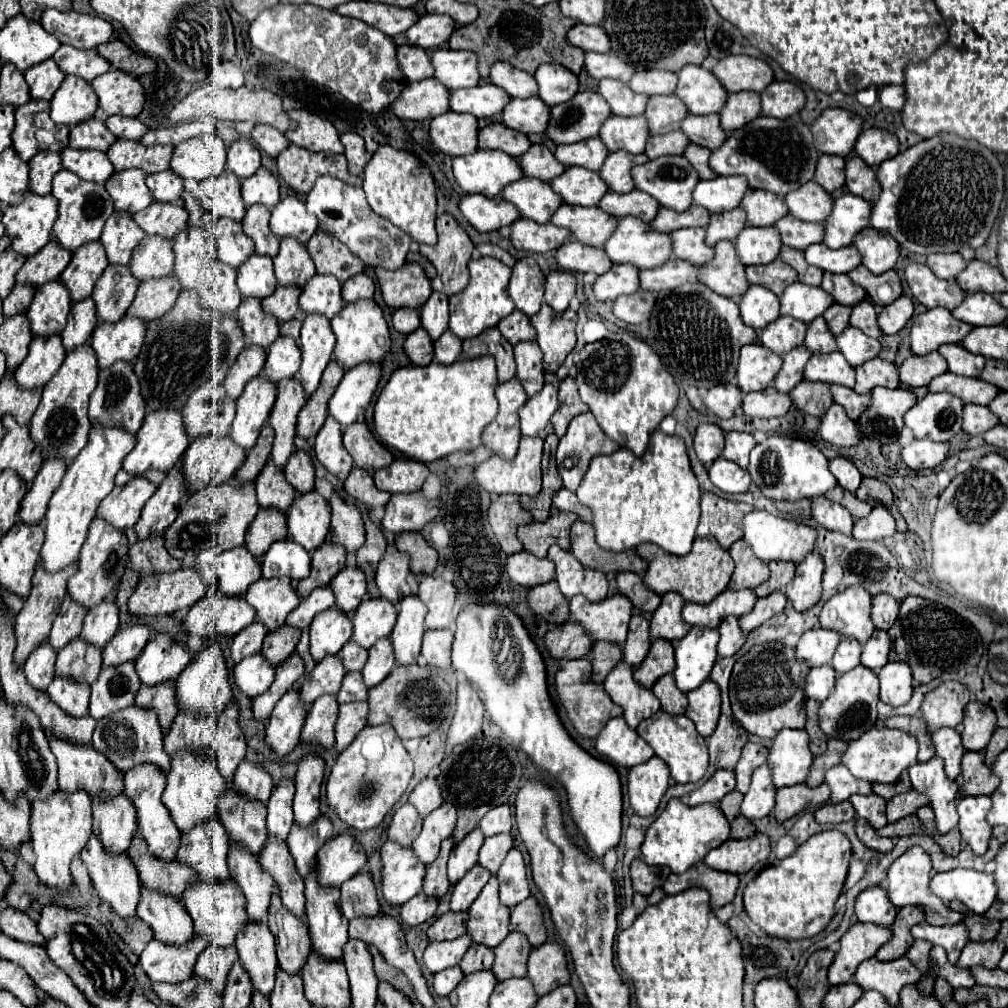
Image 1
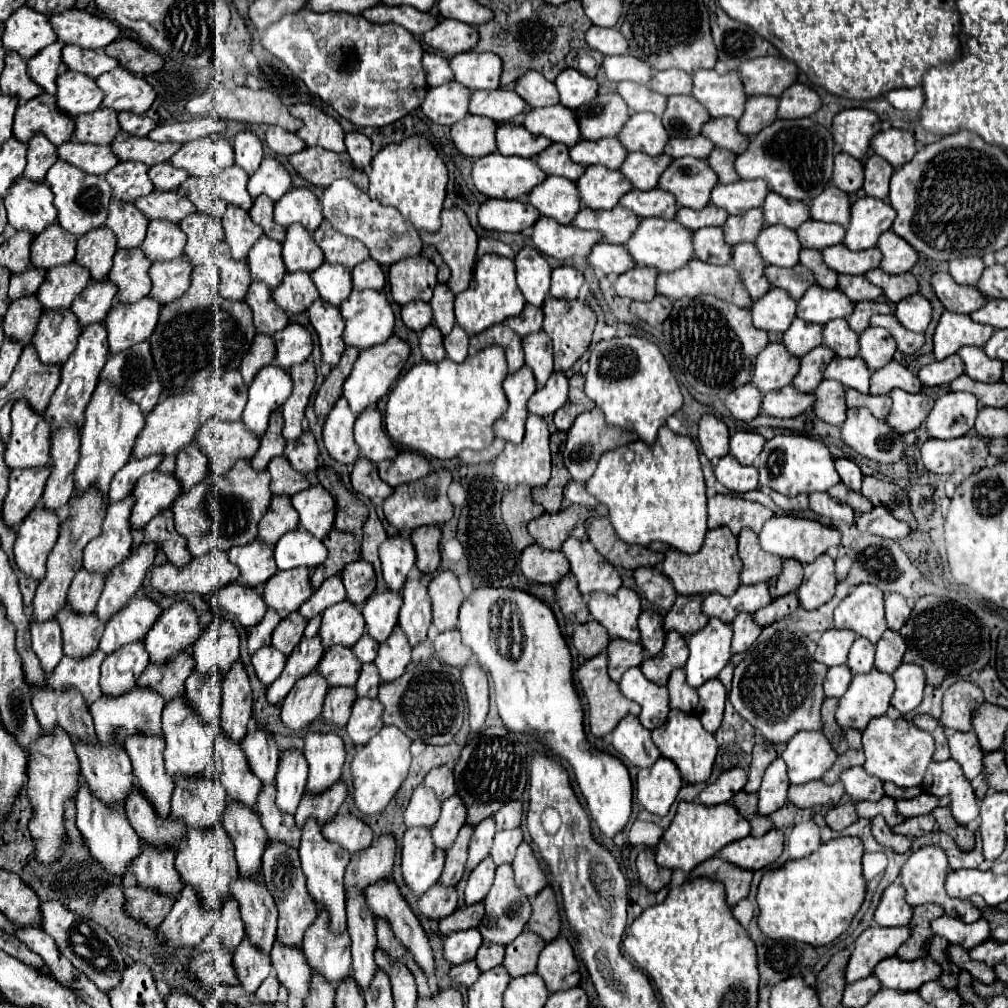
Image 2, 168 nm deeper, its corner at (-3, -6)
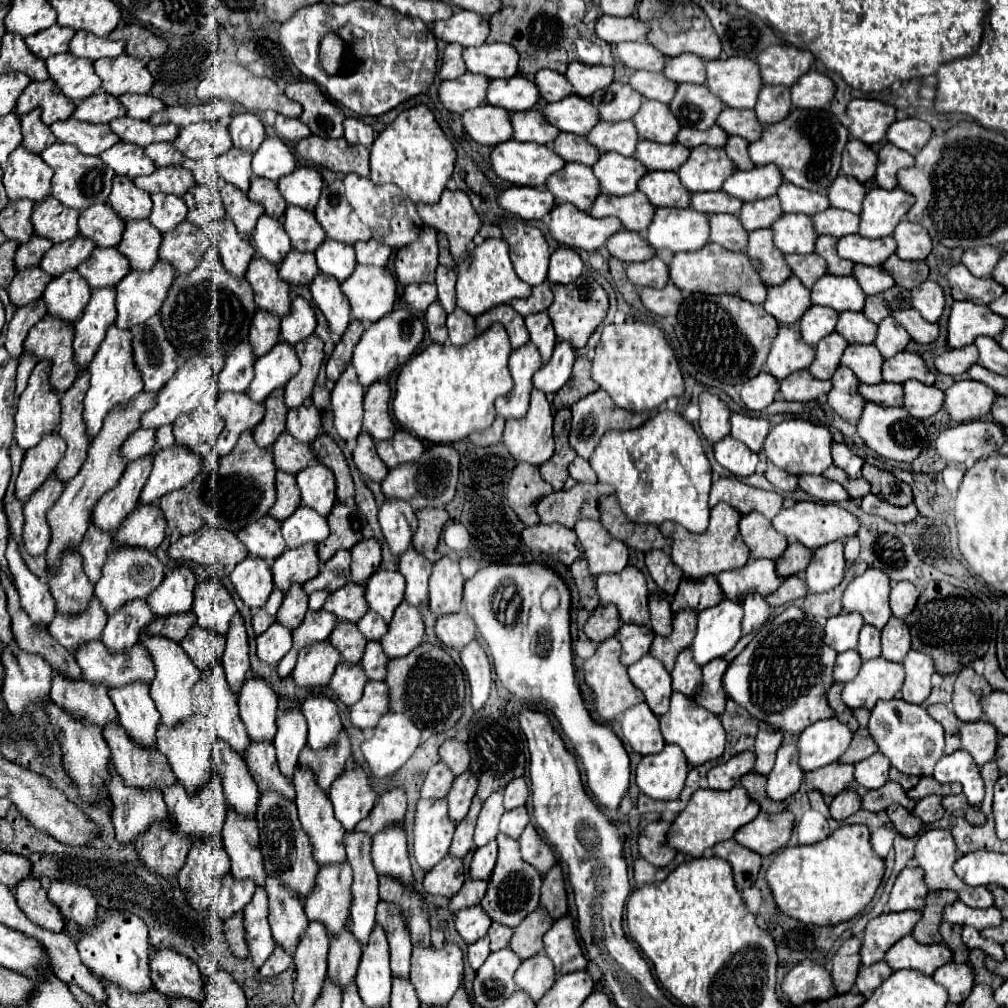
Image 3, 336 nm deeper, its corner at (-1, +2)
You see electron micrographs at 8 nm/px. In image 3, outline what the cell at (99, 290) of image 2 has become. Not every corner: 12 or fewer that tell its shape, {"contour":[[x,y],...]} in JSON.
{"contour":[[94,249],[78,273],[90,289],[114,287],[130,273],[128,259]]}

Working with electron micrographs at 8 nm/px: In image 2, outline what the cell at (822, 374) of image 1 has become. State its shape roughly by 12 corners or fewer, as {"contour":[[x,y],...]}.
{"contour":[[834,357],[824,379],[868,393],[870,375],[862,357]]}

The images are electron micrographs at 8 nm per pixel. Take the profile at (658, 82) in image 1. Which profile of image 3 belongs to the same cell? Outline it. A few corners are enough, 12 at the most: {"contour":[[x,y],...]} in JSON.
{"contour":[[684,53],[668,57],[664,75],[674,83],[704,83],[706,61]]}

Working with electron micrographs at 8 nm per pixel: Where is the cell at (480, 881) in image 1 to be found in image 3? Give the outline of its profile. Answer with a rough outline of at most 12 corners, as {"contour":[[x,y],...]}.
{"contour":[[496,841],[474,851],[470,877],[488,881],[496,865]]}

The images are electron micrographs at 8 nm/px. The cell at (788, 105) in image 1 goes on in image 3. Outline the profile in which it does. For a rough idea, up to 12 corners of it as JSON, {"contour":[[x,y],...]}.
{"contour":[[808,71],[790,87],[792,105],[828,105],[836,87],[826,75]]}

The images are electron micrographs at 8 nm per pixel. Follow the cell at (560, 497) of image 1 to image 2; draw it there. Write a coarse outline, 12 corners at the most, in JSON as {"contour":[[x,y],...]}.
{"contour":[[570,481],[564,489],[566,503],[596,507],[586,483]]}

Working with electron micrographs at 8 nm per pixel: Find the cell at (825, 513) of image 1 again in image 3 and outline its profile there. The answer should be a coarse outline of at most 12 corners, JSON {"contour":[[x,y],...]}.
{"contour":[[800,475],[800,489],[822,503],[850,499],[842,485],[822,475]]}

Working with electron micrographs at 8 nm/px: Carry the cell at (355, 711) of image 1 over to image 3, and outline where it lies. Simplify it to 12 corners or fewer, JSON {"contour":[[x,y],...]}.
{"contour":[[368,681],[350,707],[358,729],[374,729],[388,713],[384,681]]}

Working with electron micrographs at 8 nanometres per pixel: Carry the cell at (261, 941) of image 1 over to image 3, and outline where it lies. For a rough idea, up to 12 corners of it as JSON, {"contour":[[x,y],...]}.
{"contour":[[228,809],[222,833],[236,881],[266,887],[254,817]]}

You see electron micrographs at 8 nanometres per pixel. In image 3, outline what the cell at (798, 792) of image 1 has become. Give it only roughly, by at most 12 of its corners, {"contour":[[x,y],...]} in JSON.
{"contour":[[830,763],[804,773],[822,795],[838,795],[854,781],[854,767]]}

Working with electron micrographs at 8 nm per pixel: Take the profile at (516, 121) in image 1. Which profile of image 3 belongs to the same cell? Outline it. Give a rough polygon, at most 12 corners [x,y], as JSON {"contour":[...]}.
{"contour":[[578,95],[548,103],[550,125],[586,135],[598,123],[596,109]]}

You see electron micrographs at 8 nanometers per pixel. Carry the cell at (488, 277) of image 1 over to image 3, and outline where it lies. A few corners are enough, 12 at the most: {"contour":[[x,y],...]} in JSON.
{"contour":[[486,239],[458,263],[456,305],[478,317],[526,299],[508,243]]}

